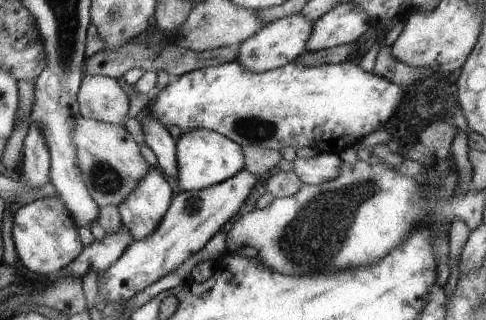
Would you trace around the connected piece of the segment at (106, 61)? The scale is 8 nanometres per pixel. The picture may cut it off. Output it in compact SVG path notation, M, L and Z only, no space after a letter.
M126 43L126 45L122 45L120 49L110 49L110 51L102 50L91 57L87 57L83 62L83 70L85 75L107 76L113 79L119 79L129 70L136 68L141 71L157 72L158 70L163 70L167 72L172 79L176 79L192 71L236 62L236 59L238 59L238 47L236 45L198 52L184 50L173 45L158 49L158 47L140 45L140 43Z

